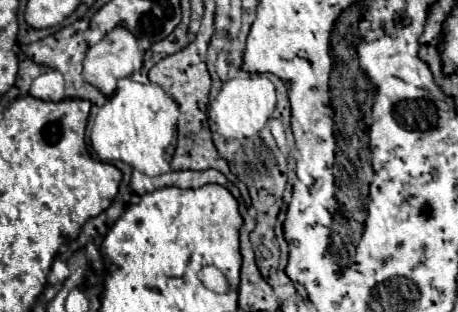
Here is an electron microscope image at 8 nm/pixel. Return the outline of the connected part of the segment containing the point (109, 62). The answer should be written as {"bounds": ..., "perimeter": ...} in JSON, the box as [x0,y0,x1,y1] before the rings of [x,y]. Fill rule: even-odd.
{"bounds":[83,26,143,96],"perimeter":[[[117,26],[101,42],[97,42],[95,46],[89,48],[89,52],[85,56],[85,62],[83,62],[83,78],[91,86],[101,90],[101,94],[111,96],[115,92],[115,80],[131,76],[141,66],[143,66],[143,52],[137,46],[137,38],[129,30]]]}

